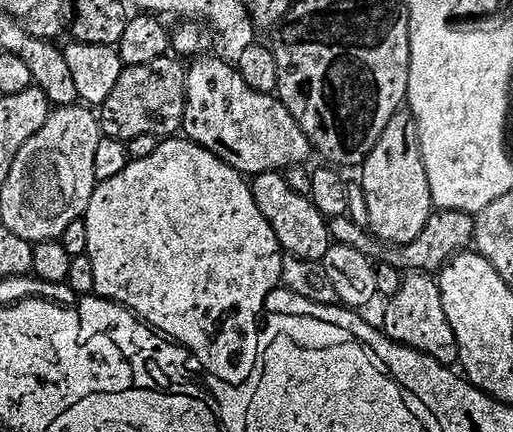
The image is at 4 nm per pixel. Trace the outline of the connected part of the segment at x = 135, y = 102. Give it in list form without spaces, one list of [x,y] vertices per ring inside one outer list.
[[[164,57],[151,64],[124,66],[121,77],[117,77],[117,85],[113,85],[113,93],[103,102],[101,119],[106,134],[108,131],[119,139],[139,139],[142,135],[171,137],[183,126],[186,104],[187,71],[171,57]]]

